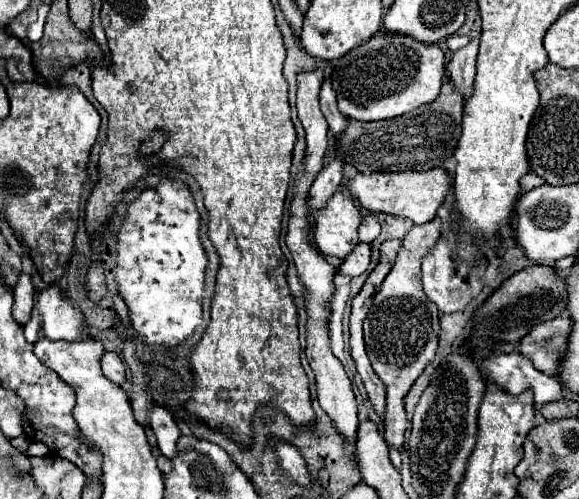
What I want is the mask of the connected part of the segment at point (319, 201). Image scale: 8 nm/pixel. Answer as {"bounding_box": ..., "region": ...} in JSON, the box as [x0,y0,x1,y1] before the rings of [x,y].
{"bounding_box":[310,157,342,225],"region":[[[334,157],[316,177],[312,191],[310,191],[310,213],[312,213],[312,225],[314,215],[320,207],[326,205],[326,201],[340,189],[342,183],[342,159]]]}

